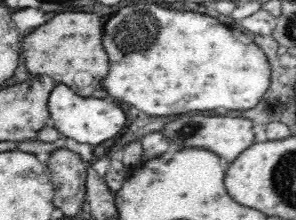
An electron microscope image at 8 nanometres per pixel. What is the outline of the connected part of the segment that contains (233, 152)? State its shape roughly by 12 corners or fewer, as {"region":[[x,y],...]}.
{"region":[[181,117],[171,151],[193,145],[231,163],[255,143],[243,117]]}

